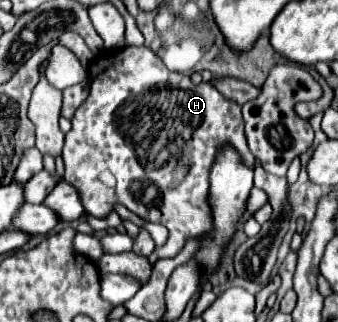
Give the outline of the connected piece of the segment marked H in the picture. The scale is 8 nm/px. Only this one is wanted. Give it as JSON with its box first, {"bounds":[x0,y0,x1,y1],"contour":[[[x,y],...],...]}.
{"bounds":[62,47,254,265],"contour":[[[126,47],[118,53],[104,49],[94,57],[88,73],[92,81],[90,95],[76,109],[72,129],[66,133],[62,149],[66,165],[64,179],[82,191],[82,203],[88,213],[106,215],[112,211],[114,203],[122,203],[138,217],[164,225],[170,231],[170,247],[164,245],[156,249],[150,255],[150,261],[154,265],[156,259],[174,257],[190,239],[210,229],[210,209],[206,203],[210,185],[208,171],[218,145],[230,141],[242,153],[246,163],[250,163],[250,167],[254,165],[254,155],[250,153],[244,137],[240,105],[224,99],[210,83],[194,85],[188,75],[166,69],[164,61],[148,47]]]}

